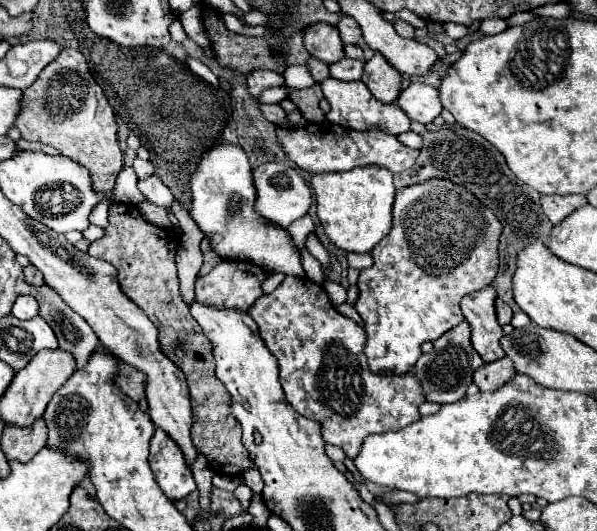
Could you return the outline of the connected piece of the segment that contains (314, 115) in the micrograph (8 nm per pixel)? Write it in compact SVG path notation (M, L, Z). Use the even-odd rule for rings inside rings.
M314 84L310 88L304 88L304 90L290 90L290 100L302 110L304 118L308 122L322 122L326 120L324 112L320 110L318 102L322 100L322 90L320 90L320 84Z

